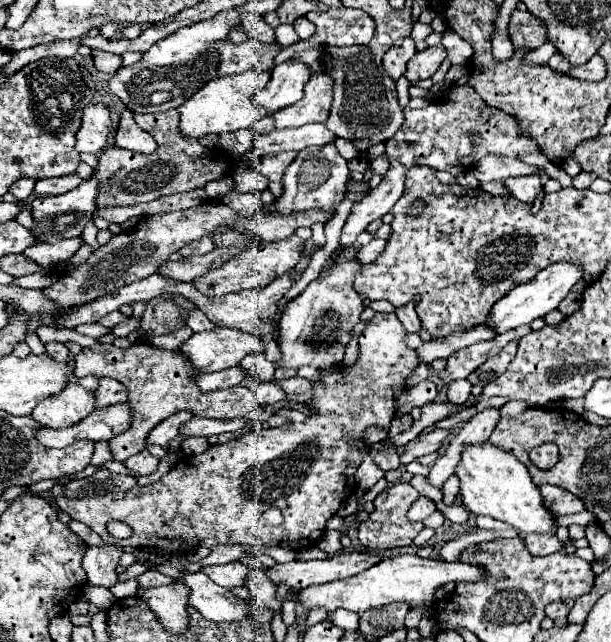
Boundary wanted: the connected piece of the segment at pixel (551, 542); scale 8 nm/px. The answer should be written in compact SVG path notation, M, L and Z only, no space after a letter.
M528 534L528 536L524 536L524 540L526 540L526 546L532 552L532 556L546 556L546 554L564 550L564 542L560 542L556 538L556 534L552 534L552 536L532 536L532 534Z

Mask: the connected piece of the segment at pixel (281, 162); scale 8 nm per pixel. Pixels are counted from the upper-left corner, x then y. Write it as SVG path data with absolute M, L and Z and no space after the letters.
M282 152L282 154L272 154L272 156L262 156L258 170L270 180L270 192L278 200L282 192L282 176L288 168L288 164L294 160L294 152Z

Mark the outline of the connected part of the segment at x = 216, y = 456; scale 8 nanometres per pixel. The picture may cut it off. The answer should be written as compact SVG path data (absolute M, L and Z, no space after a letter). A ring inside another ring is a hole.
M374 314L374 318L366 324L366 328L364 328L364 332L360 334L360 338L358 338L358 344L360 344L360 358L358 358L358 362L354 364L354 366L338 366L338 368L334 368L330 374L322 374L322 378L324 378L324 382L322 384L314 384L312 388L314 388L314 410L318 412L318 416L310 416L306 422L292 422L292 424L284 424L284 426L280 426L280 428L258 428L258 430L252 430L252 432L248 432L248 434L244 434L244 436L240 436L240 438L236 438L236 440L230 440L230 442L226 442L226 444L212 444L206 452L202 452L202 454L198 454L198 456L184 456L184 458L180 458L176 464L174 464L174 468L166 474L166 476L162 476L158 482L154 482L154 484L148 484L148 486L134 486L132 490L128 490L128 492L112 492L112 494L104 494L104 496L96 496L96 498L76 498L76 500L68 500L66 496L58 496L56 498L56 504L72 518L72 520L78 520L78 522L84 522L88 528L92 528L102 540L104 540L104 544L116 544L116 546L132 546L132 548L162 548L162 550L166 550L166 552L172 553L173 547L172 545L179 546L179 550L183 551L183 545L174 544L174 542L184 542L186 546L190 550L194 550L193 548L216 548L216 546L220 546L220 544L240 544L240 546L268 546L268 544L272 544L272 546L280 546L280 548L290 548L290 550L300 550L300 548L308 548L308 546L314 546L318 540L320 540L320 536L324 534L324 530L326 530L326 522L338 512L338 508L340 508L340 504L348 498L348 496L352 496L352 492L356 490L356 482L354 482L354 472L356 472L356 468L358 468L358 464L360 464L360 454L354 450L354 448L350 448L350 446L346 446L346 442L342 440L342 434L352 434L358 442L362 442L362 434L366 432L366 428L368 426L382 426L382 428L390 428L390 422L392 422L392 418L394 418L394 414L396 414L396 398L402 394L402 390L404 390L404 380L408 378L408 374L418 366L418 358L416 358L416 352L414 350L410 350L410 348L406 348L406 344L404 344L404 336L406 336L406 330L404 330L404 326L402 326L402 322L396 318L396 314ZM268 508L278 508L280 512L282 512L282 516L284 516L284 522L280 524L280 526L272 526L272 524L268 524L266 520L264 520L264 512L268 510ZM110 518L116 518L116 520L120 520L120 522L126 522L130 528L132 528L132 536L128 538L128 540L116 540L116 538L112 538L108 532L106 532L106 524L110 522Z

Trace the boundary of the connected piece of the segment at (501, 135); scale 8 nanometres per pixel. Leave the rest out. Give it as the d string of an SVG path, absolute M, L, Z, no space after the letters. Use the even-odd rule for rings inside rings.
M454 86L448 96L438 98L438 102L432 102L426 108L404 110L404 124L392 140L386 142L386 156L390 160L390 168L384 174L378 188L370 190L362 200L358 200L352 206L352 212L342 228L340 236L340 250L350 248L358 234L366 230L366 226L384 214L390 212L390 208L398 202L400 194L404 192L404 174L408 168L416 164L426 164L436 170L450 172L452 176L460 172L468 172L468 168L478 162L486 154L504 154L516 158L518 154L532 154L536 152L536 142L530 138L524 138L518 134L520 126L518 120L504 114L498 108L492 108L488 104L476 104L476 90L472 86ZM476 130L482 138L482 146L472 144L470 132Z

